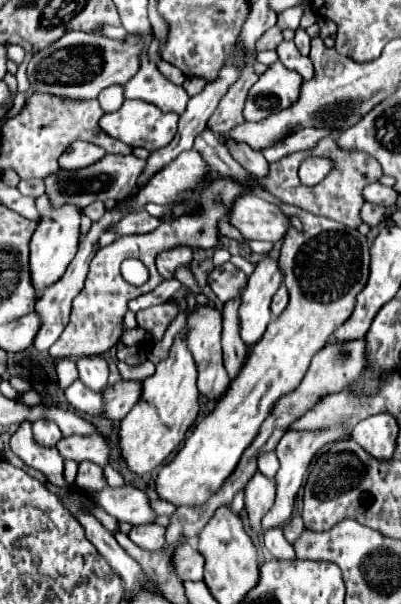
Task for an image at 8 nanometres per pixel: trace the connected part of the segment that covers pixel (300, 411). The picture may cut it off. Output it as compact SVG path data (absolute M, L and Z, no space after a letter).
M363 339L343 341L343 345L335 345L335 341L327 343L319 353L315 353L315 361L311 361L311 369L307 369L307 377L303 377L303 385L299 385L295 393L287 393L287 397L283 397L283 401L279 401L275 409L271 409L271 417L267 417L267 421L259 429L259 437L271 441L267 445L275 445L279 437L283 437L287 425L303 417L311 407L319 403L319 399L323 399L327 393L337 393L343 391L347 385L351 385L355 377L363 373L363 357L367 357L367 351L363 349Z

